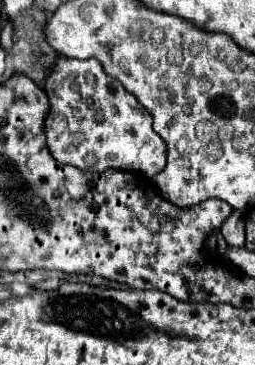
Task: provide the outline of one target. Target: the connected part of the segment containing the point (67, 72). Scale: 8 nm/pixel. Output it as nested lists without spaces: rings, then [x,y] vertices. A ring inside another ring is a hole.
[[[60,57],[56,67],[46,79],[46,95],[50,99],[50,117],[46,117],[44,129],[48,137],[48,149],[54,159],[74,165],[84,171],[106,171],[110,167],[134,171],[144,177],[154,177],[166,165],[166,143],[152,129],[152,115],[132,97],[114,77],[106,75],[96,59],[64,59]]]

